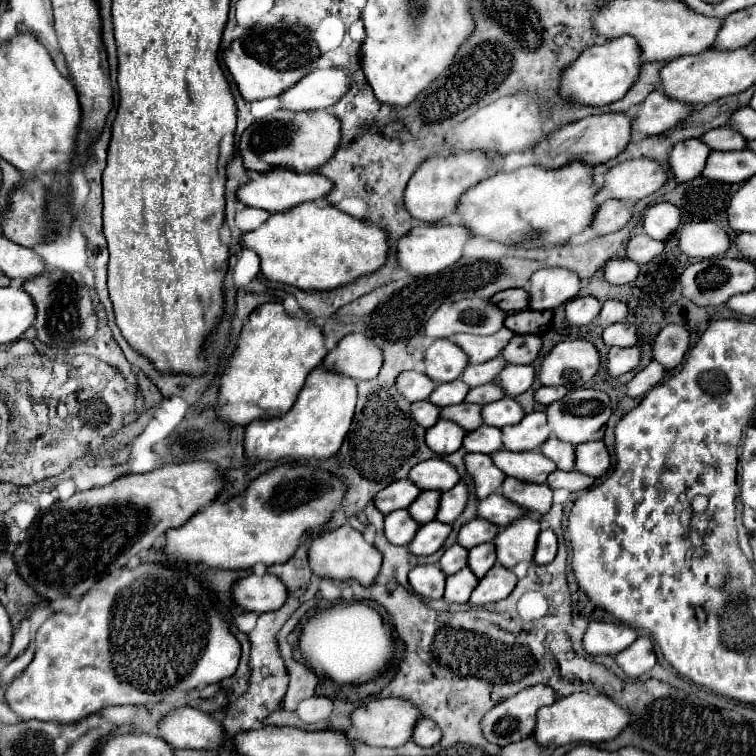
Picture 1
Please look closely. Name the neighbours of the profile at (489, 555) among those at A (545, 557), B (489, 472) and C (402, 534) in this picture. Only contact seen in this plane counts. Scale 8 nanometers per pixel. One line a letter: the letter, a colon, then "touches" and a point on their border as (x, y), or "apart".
A: apart
B: apart
C: apart

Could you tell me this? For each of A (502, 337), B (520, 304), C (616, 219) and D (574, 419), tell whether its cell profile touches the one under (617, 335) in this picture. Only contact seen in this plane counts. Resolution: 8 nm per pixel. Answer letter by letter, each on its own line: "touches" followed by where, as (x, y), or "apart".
A: apart
B: apart
C: apart
D: apart

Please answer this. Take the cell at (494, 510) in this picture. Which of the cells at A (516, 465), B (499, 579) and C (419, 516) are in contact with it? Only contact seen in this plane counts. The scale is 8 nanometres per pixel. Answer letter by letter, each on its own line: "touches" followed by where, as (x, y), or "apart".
A: apart
B: apart
C: apart

